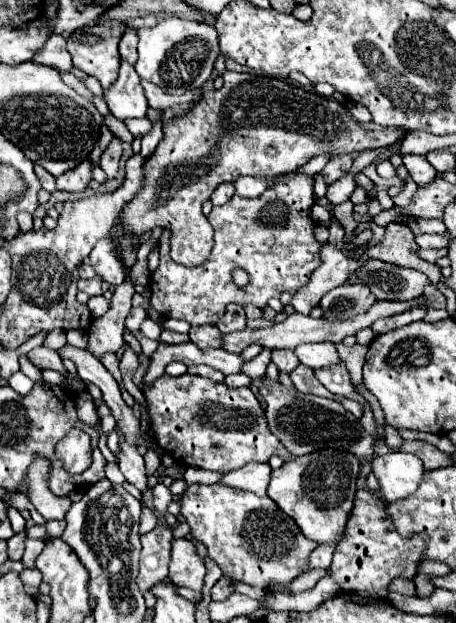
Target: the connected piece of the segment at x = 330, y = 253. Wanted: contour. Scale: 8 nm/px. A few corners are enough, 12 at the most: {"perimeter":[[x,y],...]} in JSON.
{"perimeter":[[322,245],[320,267],[290,305],[302,315],[320,305],[330,289],[368,261]]}

